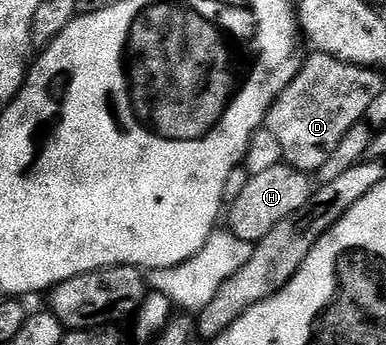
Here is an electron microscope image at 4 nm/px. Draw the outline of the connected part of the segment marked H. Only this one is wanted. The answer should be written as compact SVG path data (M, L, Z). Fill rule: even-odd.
M283 161L274 169L266 169L266 173L251 176L238 201L227 208L227 230L232 231L234 237L242 237L242 241L250 241L253 245L260 243L262 237L266 237L266 233L274 229L274 225L286 221L312 200L314 183L308 179L311 178L305 172L299 171L297 167L290 167Z

